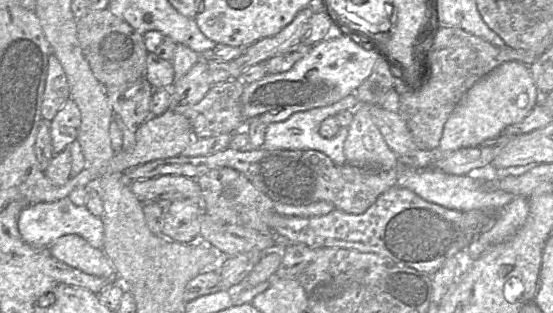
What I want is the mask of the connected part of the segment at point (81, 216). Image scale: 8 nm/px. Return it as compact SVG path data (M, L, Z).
M69 197L54 202L39 202L23 208L18 218L18 230L22 239L37 248L48 248L61 236L77 234L92 247L102 249L104 226L101 218L93 215L86 206L77 206Z

